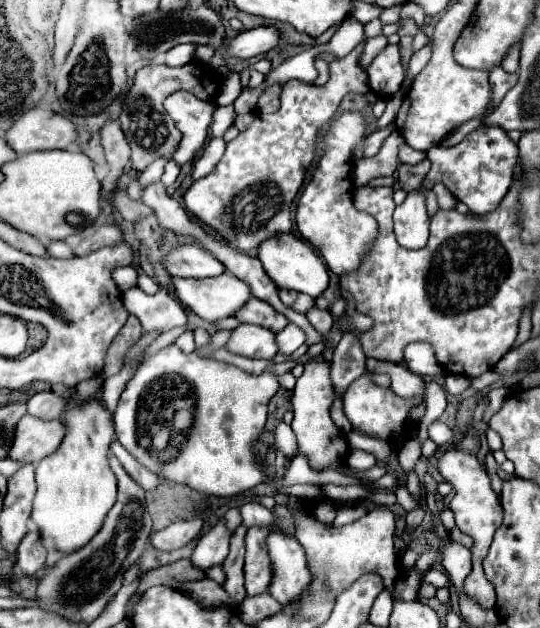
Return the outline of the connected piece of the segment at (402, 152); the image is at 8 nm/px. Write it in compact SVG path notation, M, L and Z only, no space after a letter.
M403 144L403 146L399 148L399 160L401 160L403 164L419 164L423 158L425 158L425 152L417 152L417 150L413 150L413 148L407 146L407 144Z

